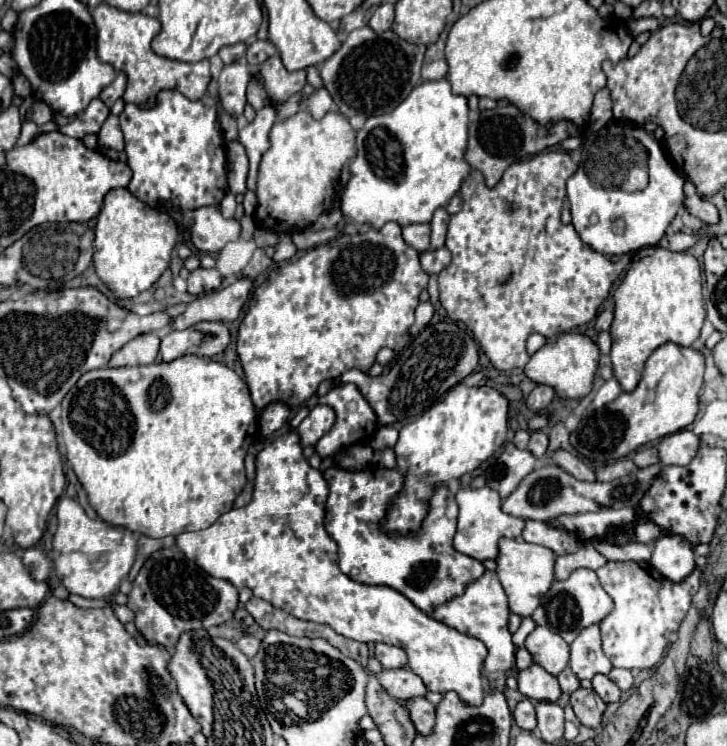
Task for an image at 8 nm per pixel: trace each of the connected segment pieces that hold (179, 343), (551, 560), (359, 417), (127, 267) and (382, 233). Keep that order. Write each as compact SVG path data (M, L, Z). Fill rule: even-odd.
M201 321L183 331L171 331L161 337L161 359L173 361L181 355L213 357L231 343L229 329L219 321Z
M503 537L499 541L499 557L497 557L497 575L505 589L505 595L509 599L511 613L517 613L521 617L531 617L533 611L539 607L541 597L551 589L555 581L555 551L533 545L519 539L507 539Z
M339 383L339 385L335 385L327 395L319 397L319 403L325 403L325 405L333 407L335 413L337 413L337 421L335 421L333 429L329 433L325 433L317 441L317 445L315 445L319 457L329 457L337 449L347 447L347 445L367 443L371 439L371 435L373 435L373 429L377 429L377 417L373 413L371 405L367 403L367 399L361 395L361 391L357 389L357 385L353 385L353 383Z
M111 189L103 199L103 207L95 225L95 271L117 297L137 297L141 291L149 289L169 267L177 235L177 223L169 213L149 207L129 189Z
M393 221L385 223L381 229L371 229L367 233L341 235L335 241L329 243L329 249L327 249L327 243L325 245L317 245L317 247L309 249L303 257L299 257L295 261L289 261L287 265L277 267L275 271L271 271L269 279L255 289L255 293L253 293L253 297L249 301L249 311L247 311L247 315L243 317L243 321L239 325L239 339L237 339L237 353L239 353L239 359L241 359L243 371L245 371L247 385L251 389L251 397L253 397L255 409L263 411L273 401L281 401L281 403L289 405L291 409L297 409L317 391L321 381L337 379L347 369L353 369L353 367L361 369L361 371L367 371L373 365L375 355L377 355L377 351L381 347L391 347L391 349L405 347L407 341L409 341L407 331L415 321L415 309L419 305L419 293L427 287L427 281L429 281L429 275L423 271L423 267L419 263L419 253L411 245L405 243L405 239L401 235L401 225L397 225Z

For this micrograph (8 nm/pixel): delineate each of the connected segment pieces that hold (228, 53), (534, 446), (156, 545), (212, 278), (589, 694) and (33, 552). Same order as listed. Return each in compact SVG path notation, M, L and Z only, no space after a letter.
M237 43L237 45L231 45L231 47L225 47L219 51L219 57L223 59L223 63L233 63L233 61L239 61L245 57L245 51L247 51L247 45L245 43Z
M533 431L527 449L529 449L535 457L543 457L545 451L547 451L547 445L549 445L549 437L547 437L547 433L543 433L543 431Z
M141 535L139 537L139 553L137 553L137 561L133 565L133 569L129 571L129 581L133 581L139 573L139 569L143 567L143 563L149 559L151 553L159 551L159 549L165 549L165 547L173 547L175 545L175 537L161 537L161 539L153 539L153 537L147 537L147 535Z
M199 267L195 271L191 271L189 279L187 279L187 291L191 295L203 295L209 293L213 289L217 289L221 285L221 275L217 269L205 269Z
M579 687L571 695L571 705L573 705L573 711L575 711L577 719L585 727L591 727L591 729L601 727L601 721L603 721L603 713L607 709L607 703L593 689Z
M37 547L25 549L21 559L23 559L23 565L29 569L33 579L43 581L49 577L49 559L45 557L45 553L41 549L37 549Z

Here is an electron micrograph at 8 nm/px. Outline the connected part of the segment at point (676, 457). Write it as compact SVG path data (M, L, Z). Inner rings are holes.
M683 429L663 437L659 443L659 457L663 465L689 465L697 455L701 439L691 431Z

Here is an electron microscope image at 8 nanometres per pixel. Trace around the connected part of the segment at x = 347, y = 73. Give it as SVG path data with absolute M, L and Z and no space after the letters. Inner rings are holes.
M369 25L349 33L345 43L321 67L321 79L333 103L345 117L381 115L393 111L421 83L423 53L393 31L377 35Z

